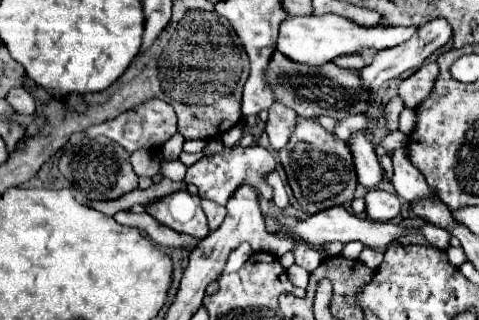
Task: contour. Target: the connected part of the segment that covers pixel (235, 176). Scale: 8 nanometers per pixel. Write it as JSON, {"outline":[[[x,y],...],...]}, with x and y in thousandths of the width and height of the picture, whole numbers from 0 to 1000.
{"outline":[[[489,453],[489,459],[472,459],[463,478],[455,478],[447,491],[434,491],[434,497],[413,503],[401,522],[392,522],[384,566],[405,572],[418,591],[418,622],[438,622],[455,641],[472,641],[476,616],[484,616],[489,597],[505,572],[518,572],[518,578],[534,584],[539,609],[547,609],[555,622],[568,622],[568,591],[547,566],[547,547],[555,547],[572,522],[576,522],[576,497],[572,497],[568,472],[559,472],[543,453],[518,453],[518,459]]]}

